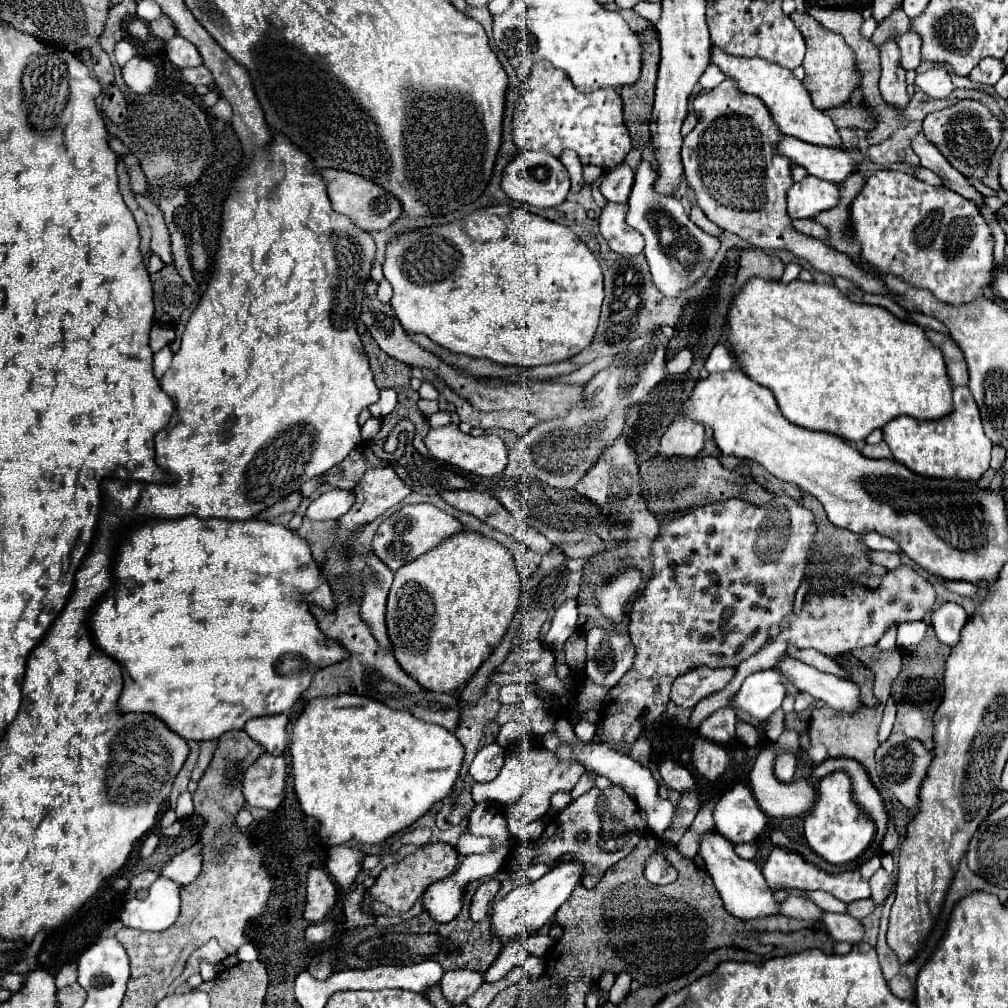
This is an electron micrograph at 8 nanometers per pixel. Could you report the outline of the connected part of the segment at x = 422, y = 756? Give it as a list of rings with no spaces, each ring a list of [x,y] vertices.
[[[334,695],[334,697],[320,697],[320,699],[310,699],[304,707],[304,711],[298,715],[294,727],[292,727],[292,743],[290,743],[290,759],[292,759],[292,771],[294,771],[294,793],[296,799],[300,801],[302,811],[316,819],[320,825],[320,839],[326,845],[346,845],[350,841],[356,841],[356,845],[378,845],[392,837],[398,831],[404,831],[412,827],[422,815],[426,815],[438,801],[446,799],[452,795],[454,785],[458,781],[458,773],[462,767],[464,759],[464,747],[456,739],[454,733],[446,731],[440,725],[426,725],[412,717],[408,711],[394,711],[386,707],[384,703],[372,701],[368,697],[360,695]]]

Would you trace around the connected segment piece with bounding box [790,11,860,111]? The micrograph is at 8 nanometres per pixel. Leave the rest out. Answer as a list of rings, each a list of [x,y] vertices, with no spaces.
[[[794,11],[790,17],[806,39],[806,57],[802,63],[806,77],[802,79],[802,85],[808,89],[812,97],[812,105],[818,111],[828,111],[828,109],[844,105],[848,97],[856,91],[856,85],[860,85],[860,73],[856,73],[856,59],[852,49],[848,49],[846,41],[838,33],[824,29],[808,13]]]

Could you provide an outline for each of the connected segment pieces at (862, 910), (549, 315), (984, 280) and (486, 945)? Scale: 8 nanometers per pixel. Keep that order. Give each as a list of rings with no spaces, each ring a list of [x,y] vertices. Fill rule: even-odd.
[[[856,899],[848,905],[848,913],[854,917],[854,919],[862,919],[866,915],[870,915],[874,911],[874,903],[868,901],[868,899]]]
[[[510,205],[478,209],[462,223],[428,227],[392,239],[384,277],[394,289],[390,305],[406,331],[424,333],[450,353],[526,369],[566,361],[588,349],[604,299],[600,265],[574,233],[528,209]]]
[[[874,171],[866,179],[864,189],[850,205],[848,231],[842,233],[842,239],[860,243],[860,259],[872,269],[900,277],[912,287],[928,289],[948,305],[968,305],[984,295],[992,283],[994,235],[976,205],[946,187],[934,187],[904,171]]]
[[[472,881],[464,889],[464,901],[462,901],[462,911],[456,917],[456,929],[454,929],[454,943],[462,947],[462,953],[458,957],[458,969],[472,969],[478,973],[486,973],[488,967],[496,961],[500,955],[502,943],[492,937],[492,925],[489,919],[484,919],[480,923],[470,921],[468,917],[468,907],[470,907],[470,897],[476,891],[480,881]]]

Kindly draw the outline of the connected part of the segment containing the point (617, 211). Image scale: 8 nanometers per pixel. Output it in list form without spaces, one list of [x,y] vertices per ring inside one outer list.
[[[606,203],[600,211],[600,233],[608,241],[610,249],[620,255],[638,255],[644,249],[642,235],[626,223],[628,205]]]

